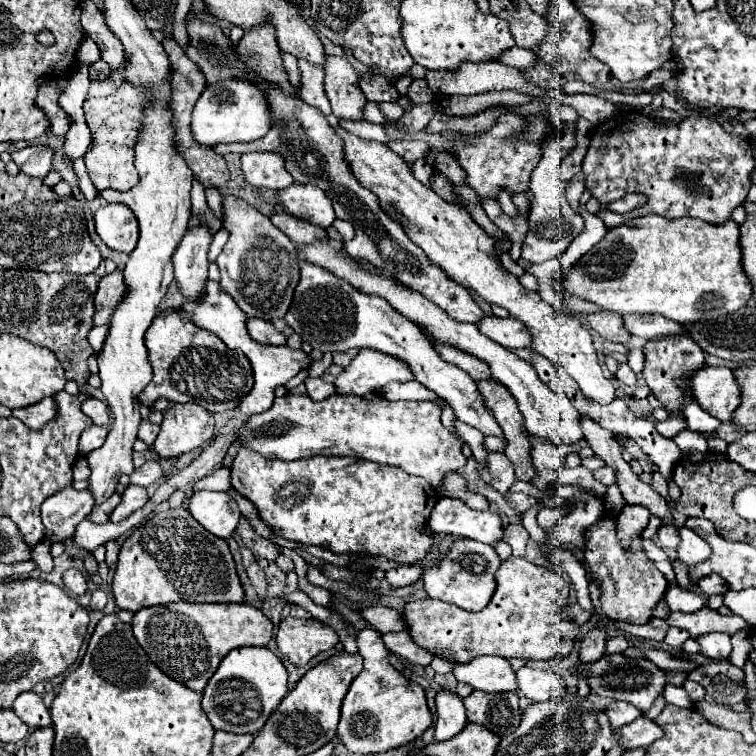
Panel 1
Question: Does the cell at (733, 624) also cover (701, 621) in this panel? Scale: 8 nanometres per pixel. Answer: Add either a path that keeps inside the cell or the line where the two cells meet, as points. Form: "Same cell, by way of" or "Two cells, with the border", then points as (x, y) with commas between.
Same cell, by way of (717, 623)

